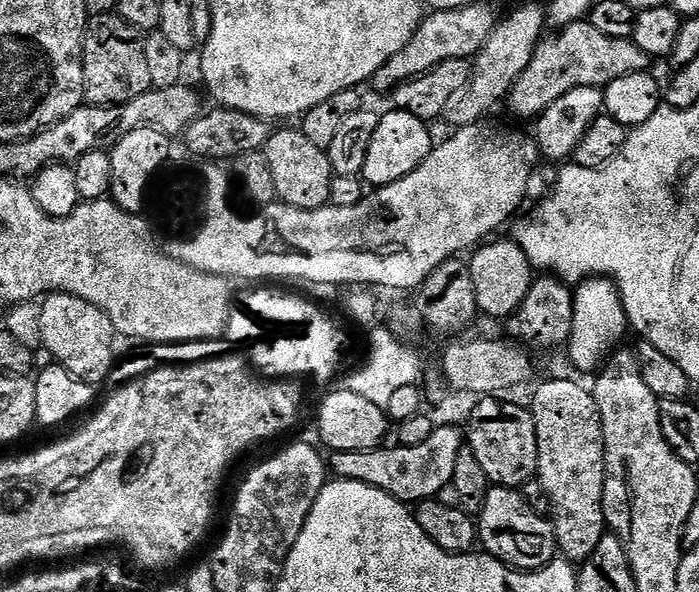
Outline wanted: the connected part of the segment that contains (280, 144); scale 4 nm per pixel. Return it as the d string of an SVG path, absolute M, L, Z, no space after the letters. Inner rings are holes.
M299 130L293 132L273 131L272 137L262 149L270 170L274 173L274 190L277 197L289 208L318 210L330 201L330 182L333 178L330 158L327 152L318 150Z

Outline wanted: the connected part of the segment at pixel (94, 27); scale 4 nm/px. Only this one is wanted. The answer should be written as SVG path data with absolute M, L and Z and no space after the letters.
M92 16L84 30L84 98L89 105L98 108L113 108L130 102L152 88L150 70L146 63L146 50L142 33L130 26L121 16Z

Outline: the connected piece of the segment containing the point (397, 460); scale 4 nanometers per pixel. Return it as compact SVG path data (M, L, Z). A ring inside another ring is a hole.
M442 425L433 427L430 438L418 446L381 446L370 450L332 452L330 472L333 477L362 482L390 494L406 505L415 506L421 500L437 499L442 488L451 484L456 459L465 446L466 436L459 427Z

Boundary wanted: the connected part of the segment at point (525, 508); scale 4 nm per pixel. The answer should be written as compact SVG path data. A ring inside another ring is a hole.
M489 487L486 502L478 514L478 540L488 555L517 570L545 568L558 556L551 519L539 516L526 502L523 491L515 488Z

